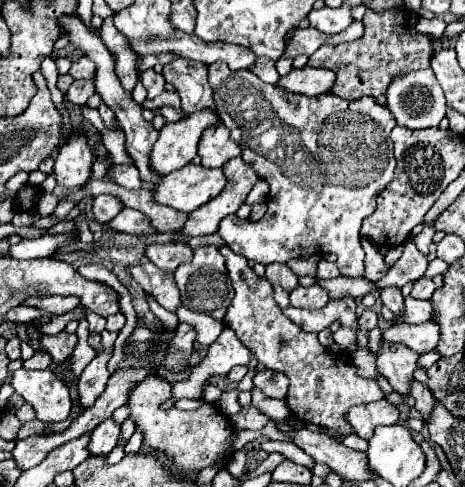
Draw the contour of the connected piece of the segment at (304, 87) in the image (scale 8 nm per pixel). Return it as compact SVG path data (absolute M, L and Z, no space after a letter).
M302 67L292 69L286 77L278 79L278 87L286 93L300 93L300 95L322 95L328 93L334 83L334 73L328 69L314 69L314 67Z

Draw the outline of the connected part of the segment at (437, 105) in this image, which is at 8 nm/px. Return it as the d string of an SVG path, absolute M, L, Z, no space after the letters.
M420 69L420 71L412 71L404 77L396 77L396 81L392 81L392 85L388 87L388 97L390 97L388 109L392 111L392 115L400 127L408 127L408 129L438 127L438 123L446 117L444 93L442 93L432 69Z

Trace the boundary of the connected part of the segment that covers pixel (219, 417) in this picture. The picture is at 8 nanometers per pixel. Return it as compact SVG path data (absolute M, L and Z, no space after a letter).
M148 375L138 387L130 393L130 419L136 421L136 427L144 431L144 445L164 451L168 457L174 459L176 465L184 469L204 469L208 465L214 465L218 457L230 457L230 433L234 433L234 427L230 425L230 419L216 407L216 403L206 403L194 411L180 411L176 407L172 409L160 409L164 401L170 399L172 383L158 375Z

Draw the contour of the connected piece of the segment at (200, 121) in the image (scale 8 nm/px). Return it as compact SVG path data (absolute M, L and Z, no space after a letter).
M202 109L178 123L166 123L150 153L150 167L156 175L166 175L182 169L196 157L196 147L202 131L216 125L220 119L214 111Z

